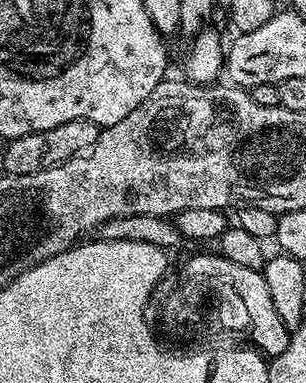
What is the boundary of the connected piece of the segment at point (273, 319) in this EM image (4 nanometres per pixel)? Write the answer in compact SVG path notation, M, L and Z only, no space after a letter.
M202 252L181 265L186 271L186 280L198 288L198 296L206 292L206 296L218 304L222 324L226 324L230 332L242 332L242 342L253 346L266 358L284 354L284 350L288 350L290 331L280 322L280 314L276 314L272 294L268 294L268 282L264 282L261 271L236 266L236 262L228 262L228 258L210 252Z

